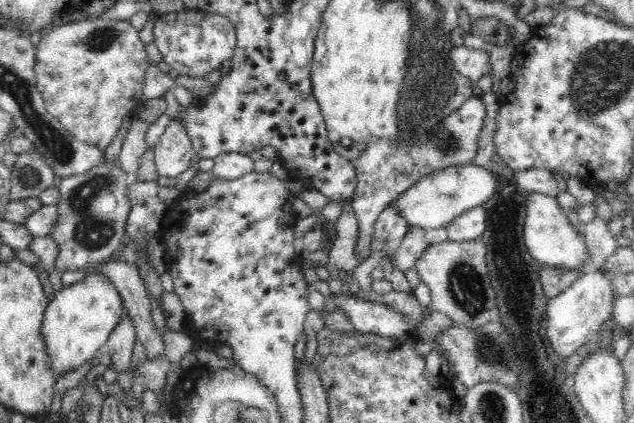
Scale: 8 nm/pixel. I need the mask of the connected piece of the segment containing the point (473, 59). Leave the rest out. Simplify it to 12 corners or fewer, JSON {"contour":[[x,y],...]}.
{"contour":[[451,48],[450,59],[463,76],[477,81],[491,75],[483,50]]}

